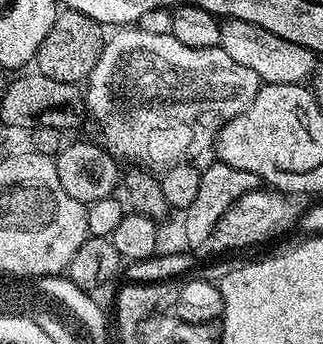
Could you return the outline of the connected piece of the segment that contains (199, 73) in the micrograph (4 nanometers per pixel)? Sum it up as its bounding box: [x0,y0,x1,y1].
[84,28,262,172]

